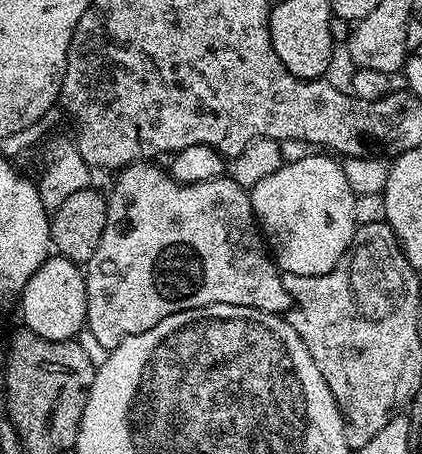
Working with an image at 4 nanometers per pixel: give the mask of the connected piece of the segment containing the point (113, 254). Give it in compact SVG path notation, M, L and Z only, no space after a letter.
M149 160L132 162L131 165L116 171L114 178L117 179L113 182L113 191L108 191L107 194L109 207L107 208L107 224L103 228L103 240L99 240L99 248L95 248L95 256L91 256L91 260L84 263L83 266L85 287L87 288L85 320L91 336L95 336L95 340L99 340L99 344L103 344L103 348L114 350L116 346L123 344L123 340L127 340L127 336L147 332L147 328L155 328L155 324L167 320L167 316L175 316L179 312L191 308L203 308L211 304L235 304L243 308L258 310L264 314L281 316L292 306L291 296L287 292L287 288L283 288L282 272L278 269L277 263L274 262L266 239L257 225L257 218L253 215L249 190L246 187L241 187L235 179L229 177L212 178L206 182L179 183L175 181L168 169L161 167L160 170L157 164Z

